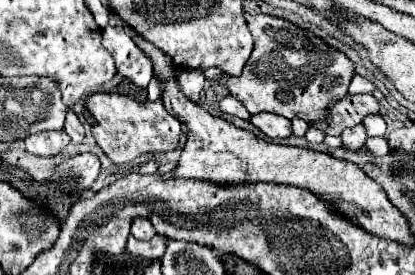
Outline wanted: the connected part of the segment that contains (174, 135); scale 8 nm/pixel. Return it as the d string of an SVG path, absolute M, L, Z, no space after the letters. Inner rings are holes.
M94 93L88 97L86 107L94 117L92 135L100 149L110 157L112 163L124 165L144 153L172 151L178 147L178 139L182 133L182 121L166 111L162 99L156 101L136 101L118 93Z

